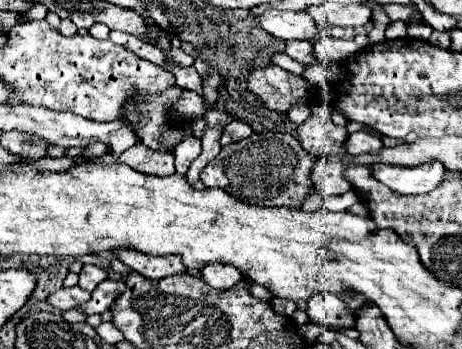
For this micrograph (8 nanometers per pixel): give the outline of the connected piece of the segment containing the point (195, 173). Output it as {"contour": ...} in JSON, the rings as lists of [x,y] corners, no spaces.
{"contour":[[[217,126],[217,128],[207,128],[207,130],[205,130],[205,134],[203,134],[203,138],[201,138],[201,142],[203,142],[203,152],[199,154],[199,158],[191,164],[191,168],[189,168],[189,172],[187,172],[189,184],[195,184],[195,182],[199,180],[201,170],[213,160],[213,156],[219,154],[219,150],[221,150],[221,144],[219,144],[221,130],[223,130],[221,126]]]}

